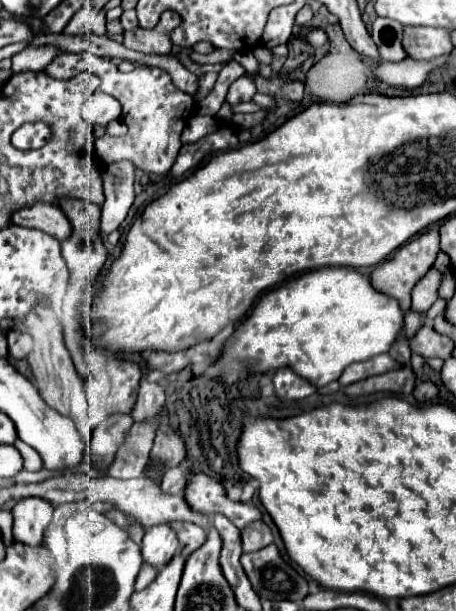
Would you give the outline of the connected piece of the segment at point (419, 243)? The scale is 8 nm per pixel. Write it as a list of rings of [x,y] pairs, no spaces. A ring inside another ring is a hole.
[[[427,229],[427,231],[419,233],[415,239],[411,239],[409,243],[405,243],[403,247],[399,247],[387,261],[379,263],[369,275],[371,285],[377,291],[381,291],[383,295],[389,295],[389,297],[397,299],[401,309],[407,311],[411,307],[411,289],[429,271],[429,267],[435,263],[437,253],[439,253],[439,231]]]

